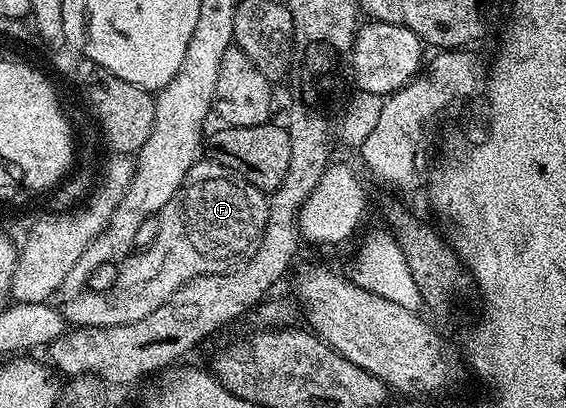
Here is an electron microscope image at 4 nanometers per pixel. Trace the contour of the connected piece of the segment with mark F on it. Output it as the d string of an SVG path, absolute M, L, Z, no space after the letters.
M213 159L197 160L187 171L182 185L178 187L170 201L161 207L159 231L150 246L141 248L119 264L119 277L114 286L106 291L81 291L67 300L62 307L65 320L74 327L113 327L132 324L142 320L164 305L169 297L194 277L227 274L247 262L260 247L264 239L265 227L271 215L271 204L267 194L246 182L240 175L226 169Z

